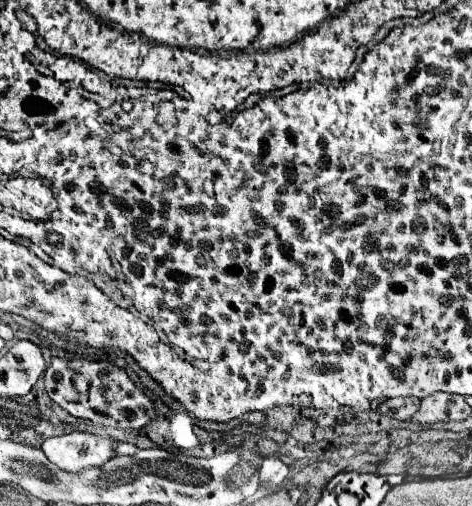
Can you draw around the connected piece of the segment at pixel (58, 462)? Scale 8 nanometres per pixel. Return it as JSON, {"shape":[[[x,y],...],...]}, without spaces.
{"shape":[[[71,432],[65,436],[49,438],[41,444],[43,454],[51,464],[69,474],[79,474],[93,466],[103,466],[113,458],[113,446],[117,440],[97,434]]]}

